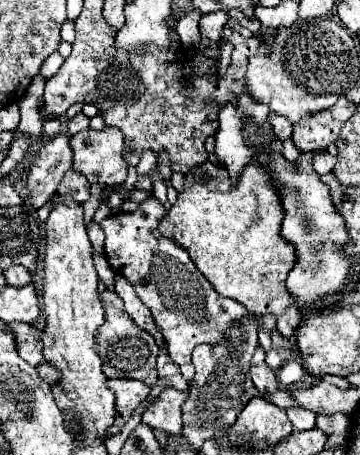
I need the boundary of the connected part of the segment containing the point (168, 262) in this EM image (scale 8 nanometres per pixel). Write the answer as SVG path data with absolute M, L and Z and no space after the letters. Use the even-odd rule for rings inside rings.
M149 198L137 212L107 216L101 222L101 228L105 232L105 256L109 264L119 264L117 272L121 272L135 286L137 296L151 310L155 324L165 336L171 360L181 368L183 378L191 380L191 350L201 342L219 342L229 322L243 318L247 310L231 298L221 298L195 268L189 254L179 248L179 244L159 234L157 224L163 214L163 204L155 198Z

